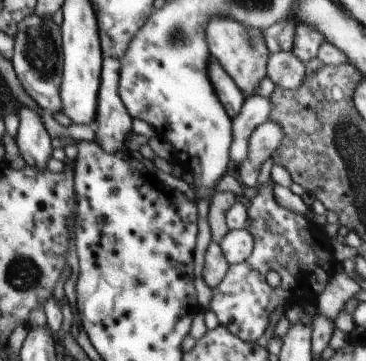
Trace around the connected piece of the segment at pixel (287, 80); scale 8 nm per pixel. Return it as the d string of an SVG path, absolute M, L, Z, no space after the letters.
M289 52L274 53L269 56L268 77L273 85L281 89L292 90L303 83L306 67L297 56Z

